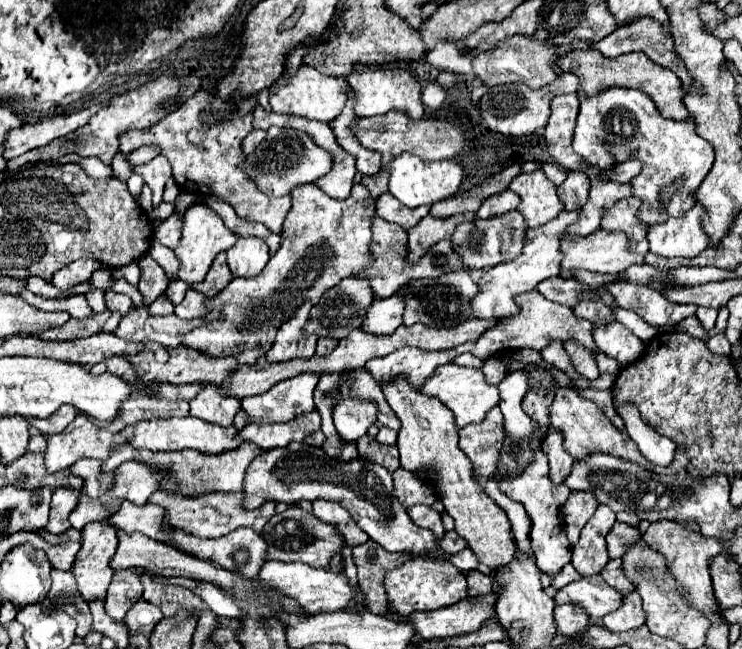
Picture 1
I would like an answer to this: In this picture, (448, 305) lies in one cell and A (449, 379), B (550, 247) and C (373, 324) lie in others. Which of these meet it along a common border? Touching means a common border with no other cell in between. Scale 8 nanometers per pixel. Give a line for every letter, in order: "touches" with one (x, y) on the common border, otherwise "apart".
A: apart
B: touches (473, 296)
C: touches (404, 306)

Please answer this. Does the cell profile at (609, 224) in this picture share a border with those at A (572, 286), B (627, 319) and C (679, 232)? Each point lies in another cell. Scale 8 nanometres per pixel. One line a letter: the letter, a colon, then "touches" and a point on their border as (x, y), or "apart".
A: apart
B: apart
C: touches (647, 240)

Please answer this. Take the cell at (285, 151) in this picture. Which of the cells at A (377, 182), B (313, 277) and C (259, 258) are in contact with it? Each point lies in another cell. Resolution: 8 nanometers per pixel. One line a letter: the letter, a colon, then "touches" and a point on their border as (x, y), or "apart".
A: apart
B: touches (301, 184)
C: apart

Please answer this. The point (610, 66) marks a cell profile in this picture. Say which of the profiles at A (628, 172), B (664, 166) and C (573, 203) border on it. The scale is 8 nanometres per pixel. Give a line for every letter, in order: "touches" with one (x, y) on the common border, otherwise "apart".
A: apart
B: touches (638, 90)
C: apart

